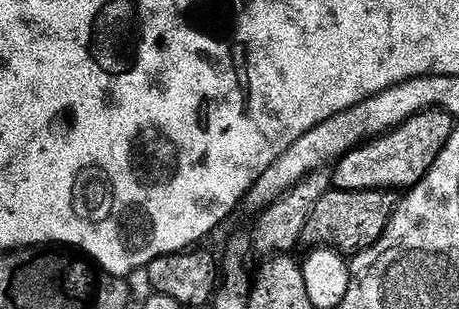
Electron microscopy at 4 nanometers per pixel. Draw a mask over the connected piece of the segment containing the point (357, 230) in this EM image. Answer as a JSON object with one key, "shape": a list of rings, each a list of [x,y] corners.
{"shape":[[[330,188],[329,192],[323,195],[323,199],[315,203],[315,211],[311,211],[311,219],[305,228],[304,240],[336,247],[345,255],[370,249],[383,235],[387,223],[397,209],[398,202],[398,194],[388,189],[347,191]]]}

